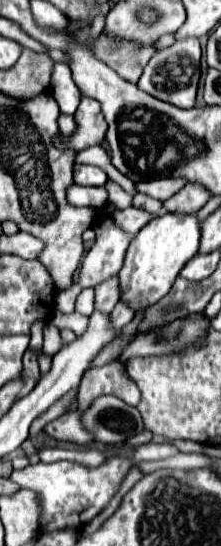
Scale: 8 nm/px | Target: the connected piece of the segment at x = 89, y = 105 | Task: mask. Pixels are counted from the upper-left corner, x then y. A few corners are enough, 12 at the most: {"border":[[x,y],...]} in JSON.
{"border":[[81,97],[75,111],[77,131],[63,137],[81,151],[101,143],[107,123],[99,101]]}

